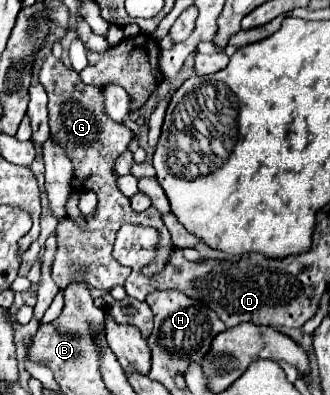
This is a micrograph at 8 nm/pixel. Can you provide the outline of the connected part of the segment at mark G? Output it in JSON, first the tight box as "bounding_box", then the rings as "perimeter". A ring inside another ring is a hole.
{"bounding_box":[40,54,174,290],"perimeter":[[[52,54],[44,58],[44,64],[40,68],[40,84],[48,92],[48,112],[50,112],[50,132],[66,152],[70,152],[70,158],[74,160],[74,190],[92,190],[98,194],[98,206],[90,216],[84,216],[86,224],[78,226],[72,218],[62,220],[56,228],[58,236],[58,252],[52,264],[52,278],[54,282],[64,290],[64,286],[76,278],[78,274],[84,274],[84,280],[98,290],[110,290],[112,286],[122,286],[124,280],[130,274],[130,268],[118,264],[112,258],[112,246],[116,240],[116,232],[124,224],[142,224],[142,226],[154,226],[158,228],[160,240],[158,240],[158,253],[156,260],[142,268],[146,276],[154,276],[162,270],[162,264],[166,264],[166,256],[174,250],[170,232],[162,222],[162,216],[156,208],[148,208],[146,212],[134,214],[130,208],[130,200],[118,192],[116,186],[116,174],[112,172],[116,158],[126,152],[128,142],[134,140],[132,132],[110,120],[106,112],[102,110],[102,92],[98,86],[86,86],[82,80],[78,80],[78,74],[70,68],[66,68],[58,58]]]}

